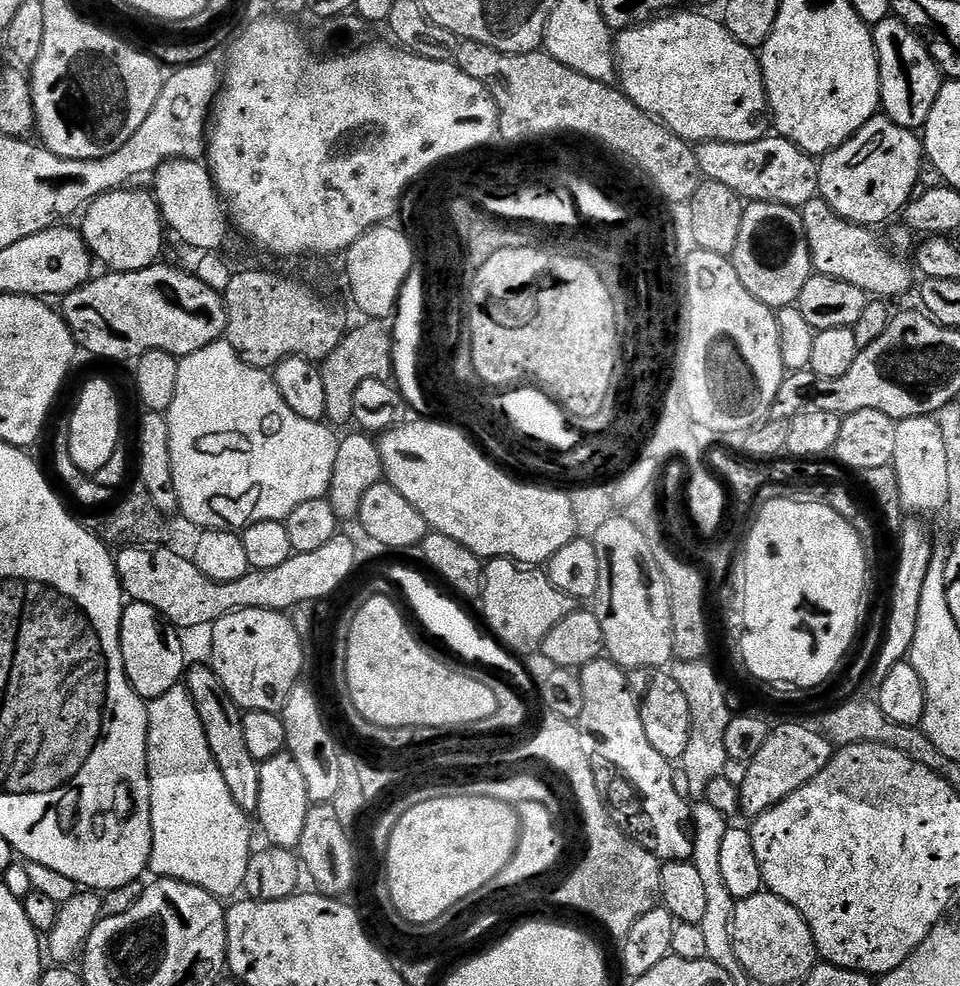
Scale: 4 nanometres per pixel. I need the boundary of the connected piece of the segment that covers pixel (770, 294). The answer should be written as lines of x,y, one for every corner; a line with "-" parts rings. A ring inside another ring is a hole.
761,200
745,203
738,246
734,246
730,259
734,270
738,270
738,278
742,278
742,286
758,302
773,310
793,307
798,294
802,294
802,286
814,274
801,209

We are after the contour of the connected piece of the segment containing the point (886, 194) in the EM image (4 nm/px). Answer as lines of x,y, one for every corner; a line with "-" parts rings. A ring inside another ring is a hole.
883,114
873,116
862,130
849,138
845,144
838,146
832,152
827,152
819,161
820,191
819,199
825,200
831,208
844,220
851,224
877,226
884,224
891,216
899,217
908,201
912,199
912,191
920,182
920,171
926,161
924,145
921,137
911,128
898,126

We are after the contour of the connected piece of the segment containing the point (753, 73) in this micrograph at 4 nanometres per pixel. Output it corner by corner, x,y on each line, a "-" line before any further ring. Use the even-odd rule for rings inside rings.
695,11
660,14
646,24
623,29
614,40
619,87
646,114
659,120
683,140
731,144
763,140
770,132
770,113
759,55
738,42
719,19
711,20
703,16
703,11

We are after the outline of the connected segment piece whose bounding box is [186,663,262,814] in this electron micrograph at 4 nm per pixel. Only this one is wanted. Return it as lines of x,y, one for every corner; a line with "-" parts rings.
207,663
196,664
187,669
186,687
194,698
194,706
198,706
198,718
202,718
202,730
206,730
206,742
210,742
210,754
214,754
214,762
218,770
222,770
222,778
230,789
230,798
238,802
242,811
255,814
258,810
258,793
262,782
260,773
261,761
250,755
246,746
246,737
242,731
244,712
226,694
226,686
218,682
218,674

